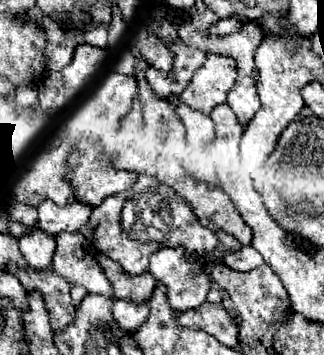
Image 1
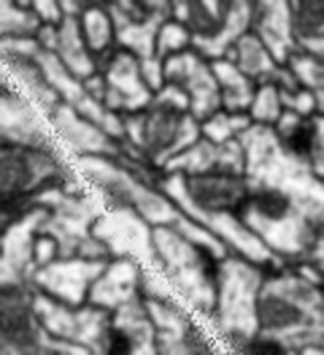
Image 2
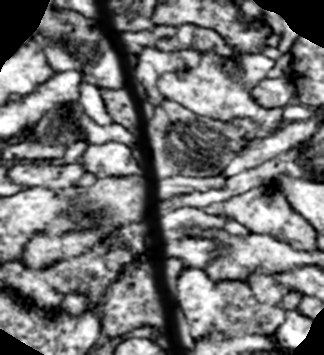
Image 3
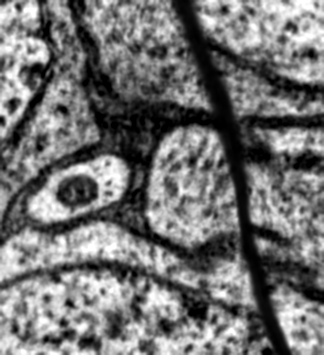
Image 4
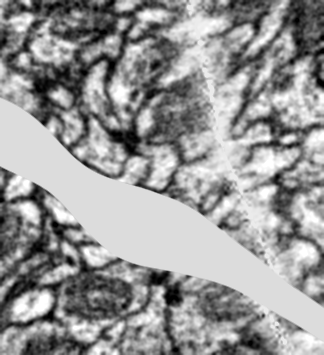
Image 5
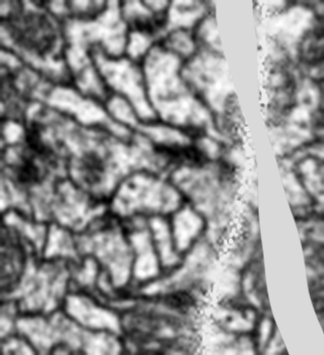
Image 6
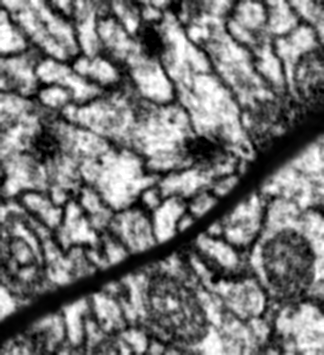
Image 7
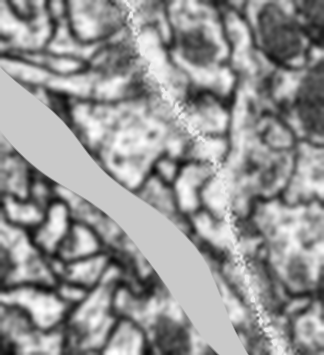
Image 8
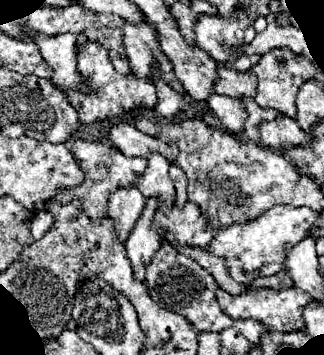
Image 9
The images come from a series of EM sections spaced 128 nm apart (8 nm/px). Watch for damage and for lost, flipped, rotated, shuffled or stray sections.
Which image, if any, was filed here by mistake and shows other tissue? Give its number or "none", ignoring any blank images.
4

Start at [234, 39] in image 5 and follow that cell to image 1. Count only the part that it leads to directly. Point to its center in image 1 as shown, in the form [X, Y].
[89, 173]

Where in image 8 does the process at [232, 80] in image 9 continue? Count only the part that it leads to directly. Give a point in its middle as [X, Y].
[85, 273]

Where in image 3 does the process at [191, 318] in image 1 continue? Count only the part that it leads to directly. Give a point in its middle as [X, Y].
[25, 150]

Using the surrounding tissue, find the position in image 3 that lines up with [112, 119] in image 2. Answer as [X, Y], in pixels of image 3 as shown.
[115, 177]

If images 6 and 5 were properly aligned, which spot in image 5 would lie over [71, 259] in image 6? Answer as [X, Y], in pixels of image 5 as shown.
[95, 99]

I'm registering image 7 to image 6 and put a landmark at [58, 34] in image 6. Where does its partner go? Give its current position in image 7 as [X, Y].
[80, 29]

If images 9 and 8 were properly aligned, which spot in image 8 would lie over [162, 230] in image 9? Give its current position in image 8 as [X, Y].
[191, 101]

